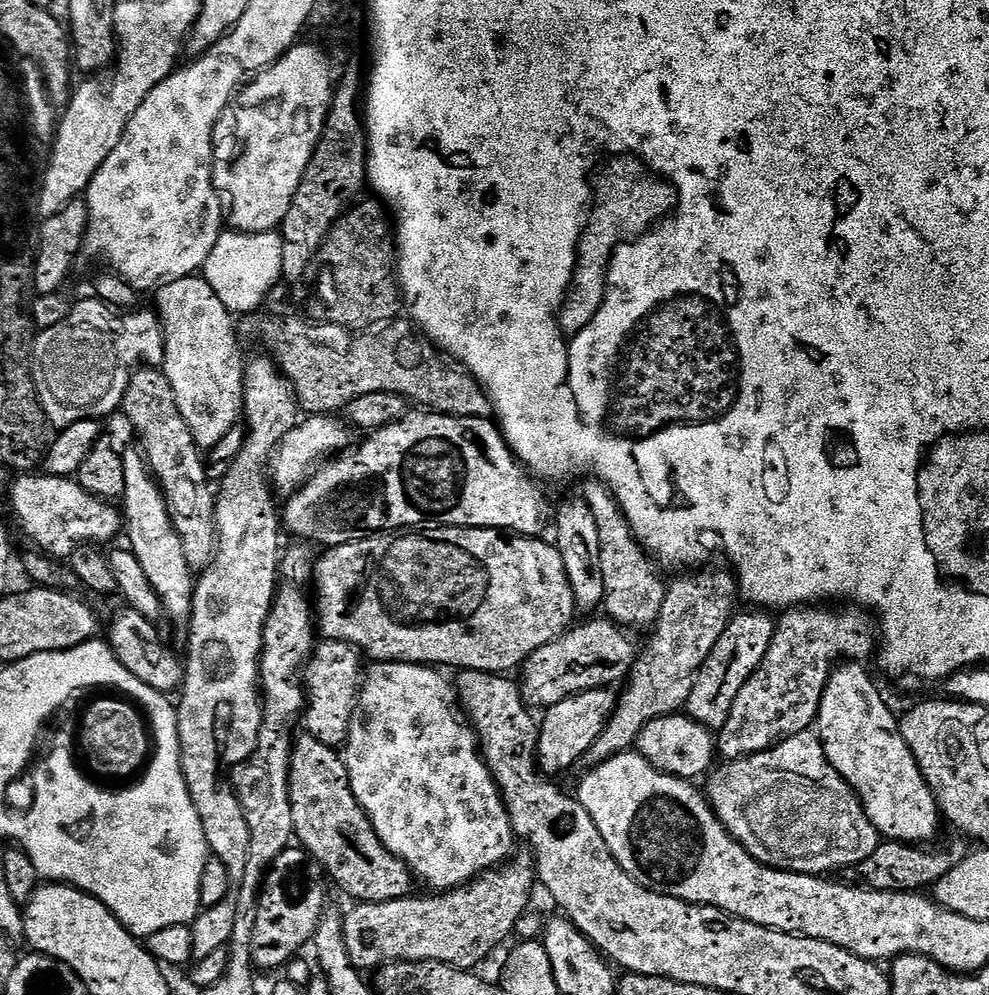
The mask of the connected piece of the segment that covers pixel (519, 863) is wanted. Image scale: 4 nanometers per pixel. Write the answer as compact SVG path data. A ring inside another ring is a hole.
M515 855L507 864L488 869L475 880L460 885L459 888L443 894L418 896L411 894L400 900L386 902L357 903L352 913L344 919L344 938L348 941L348 957L361 970L379 970L385 964L406 962L442 962L464 971L473 971L482 963L514 930L525 912L538 875L535 870L535 857Z

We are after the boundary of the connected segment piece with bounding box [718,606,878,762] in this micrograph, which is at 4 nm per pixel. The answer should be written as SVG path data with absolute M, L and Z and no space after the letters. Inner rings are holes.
M797 606L785 611L781 615L784 617L779 617L776 634L766 658L760 663L760 669L748 679L736 701L732 703L730 718L721 729L718 752L721 757L724 756L725 761L756 756L760 752L775 748L781 740L794 738L794 734L809 731L817 723L828 677L837 667L838 661L847 658L852 662L864 662L871 652L873 655L877 651L878 624L871 611L859 606L849 607L849 612L835 612L832 608L835 607Z

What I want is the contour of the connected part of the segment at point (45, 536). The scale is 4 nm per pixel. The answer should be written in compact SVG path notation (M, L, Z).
M20 474L17 478L13 488L12 488L12 506L16 510L16 516L20 519L20 524L24 527L24 532L33 540L35 547L39 549L41 553L47 554L53 558L64 558L71 557L72 553L76 551L77 548L87 545L89 542L100 542L96 540L112 540L120 532L120 512L121 509L115 508L115 503L109 502L107 499L101 498L97 495L92 495L91 492L88 492L80 483L77 483L75 479L65 478L63 476L50 476L47 474Z

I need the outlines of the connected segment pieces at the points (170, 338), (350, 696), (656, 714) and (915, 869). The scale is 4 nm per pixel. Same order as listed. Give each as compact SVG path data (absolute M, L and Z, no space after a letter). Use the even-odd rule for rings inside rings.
M200 274L161 283L154 295L166 333L162 371L174 386L176 401L196 443L201 449L211 450L245 415L246 363L236 333L237 317Z
M325 639L316 646L306 665L306 711L302 721L308 727L305 728L307 735L334 749L348 743L348 735L358 716L362 677L366 672L366 668L360 665L360 656L361 649L352 644Z
M708 570L677 575L680 577L668 584L666 602L662 602L660 617L654 625L656 637L652 640L652 649L637 659L623 685L624 693L619 693L616 711L594 746L590 746L580 759L581 769L597 768L602 762L629 751L650 722L663 716L675 716L687 705L704 663L710 658L714 646L718 646L718 638L722 638L728 621L737 611L737 577L731 571L704 571Z
M885 839L870 858L851 869L851 879L879 892L920 892L931 889L942 877L950 874L950 870L954 870L970 851L969 845L964 844L952 844L949 848L932 847L936 846L901 844L899 840Z

